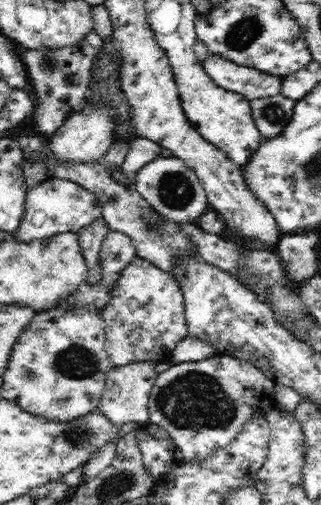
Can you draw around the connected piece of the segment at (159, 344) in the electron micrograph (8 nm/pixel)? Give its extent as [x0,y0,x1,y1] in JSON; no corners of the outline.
[101,258,188,366]

